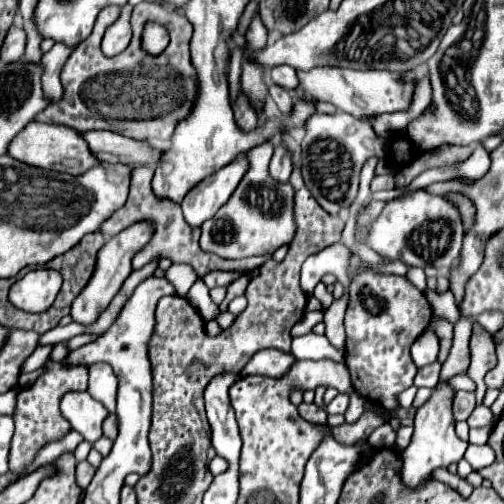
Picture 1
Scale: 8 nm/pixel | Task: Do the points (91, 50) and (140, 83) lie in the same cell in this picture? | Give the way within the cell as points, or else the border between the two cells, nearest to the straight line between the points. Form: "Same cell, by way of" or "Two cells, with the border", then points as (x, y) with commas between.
Same cell, by way of (114, 67)

